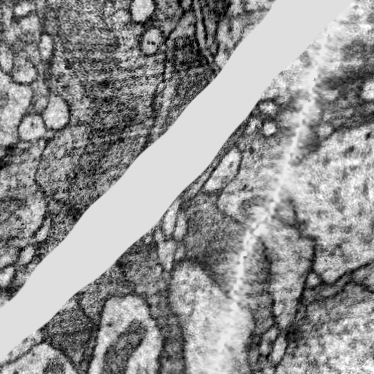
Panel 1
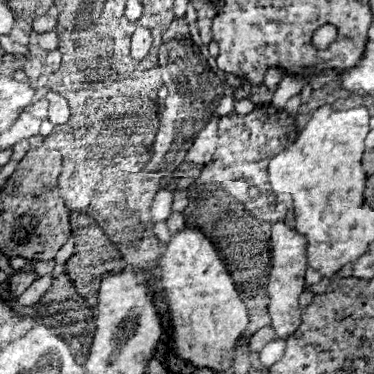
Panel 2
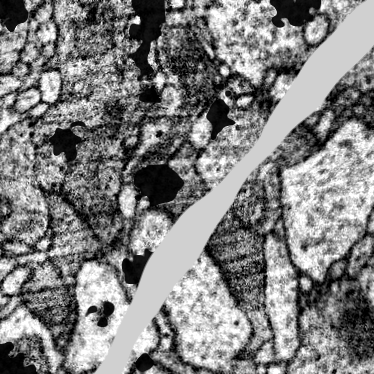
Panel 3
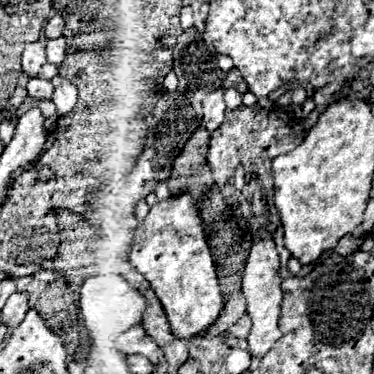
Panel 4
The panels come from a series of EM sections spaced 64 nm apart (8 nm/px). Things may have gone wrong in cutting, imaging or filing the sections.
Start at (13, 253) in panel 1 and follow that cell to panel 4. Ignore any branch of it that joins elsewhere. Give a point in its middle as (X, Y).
(3, 290)

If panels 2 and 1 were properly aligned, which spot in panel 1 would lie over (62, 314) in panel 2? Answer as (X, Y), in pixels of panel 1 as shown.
(65, 327)

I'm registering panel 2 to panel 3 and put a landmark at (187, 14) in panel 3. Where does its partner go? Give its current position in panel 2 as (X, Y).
(187, 24)

